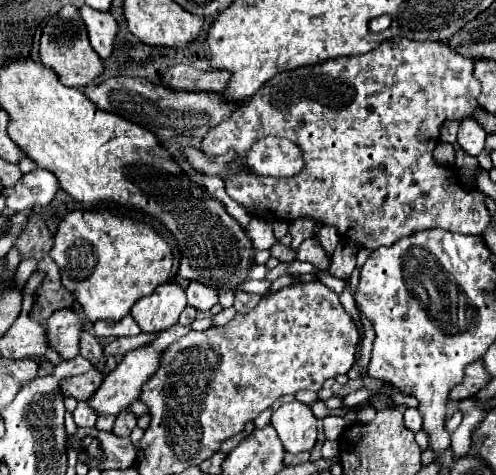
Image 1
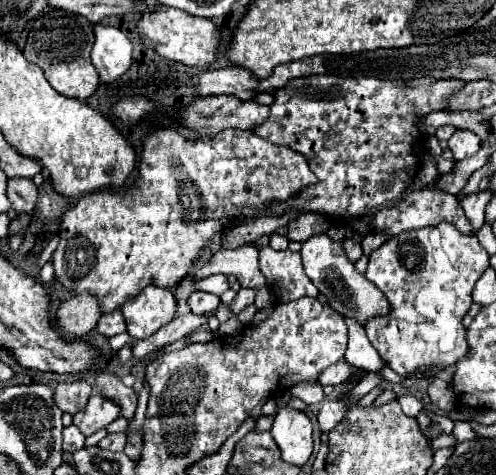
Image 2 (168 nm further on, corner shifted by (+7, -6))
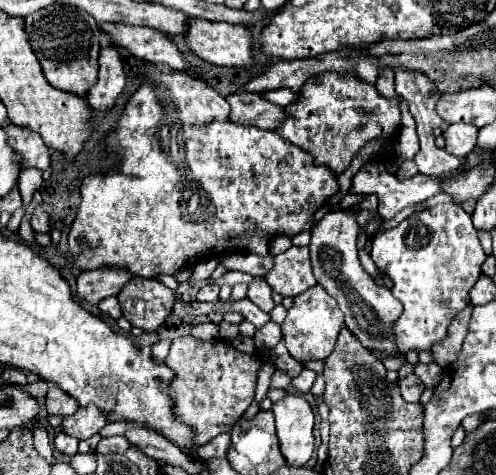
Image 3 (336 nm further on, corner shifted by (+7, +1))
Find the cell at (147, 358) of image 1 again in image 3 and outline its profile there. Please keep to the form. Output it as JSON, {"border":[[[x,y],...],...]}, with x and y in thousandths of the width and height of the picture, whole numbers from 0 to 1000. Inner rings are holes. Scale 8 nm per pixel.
{"border":[[[175,853],[159,857],[151,874],[131,878],[123,886],[123,907],[155,924],[179,924],[183,916],[200,912],[212,895],[212,874],[192,853]]]}

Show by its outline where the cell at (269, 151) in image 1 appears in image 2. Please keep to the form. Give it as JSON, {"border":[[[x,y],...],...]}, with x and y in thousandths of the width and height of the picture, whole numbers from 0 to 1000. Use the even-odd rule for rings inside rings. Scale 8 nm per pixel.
{"border":[[[476,272],[476,278],[446,278],[429,291],[421,286],[401,286],[393,295],[377,295],[369,291],[361,278],[341,278],[341,274],[329,274],[317,291],[317,295],[304,295],[304,291],[292,291],[288,299],[288,320],[284,320],[284,345],[280,345],[280,379],[272,383],[272,396],[256,396],[246,402],[226,402],[220,398],[198,400],[188,408],[175,408],[167,413],[143,442],[135,442],[123,459],[123,484],[119,484],[119,518],[115,526],[107,531],[103,539],[103,552],[107,552],[107,564],[111,564],[111,581],[115,589],[147,619],[167,619],[167,615],[179,615],[183,623],[196,627],[196,640],[200,640],[200,653],[204,661],[216,661],[216,657],[232,657],[240,653],[256,632],[264,632],[268,623],[280,623],[284,611],[300,598],[308,602],[325,602],[325,606],[341,606],[349,611],[365,585],[385,568],[393,543],[405,535],[405,522],[417,518],[417,509],[429,501],[429,493],[446,488],[450,484],[450,467],[458,467],[462,459],[514,459],[514,455],[526,455],[526,451],[563,451],[571,442],[571,429],[579,417],[595,413],[607,396],[631,387],[635,366],[623,358],[623,345],[615,337],[611,324],[603,320],[591,320],[587,312],[579,307],[558,307],[542,295],[530,295],[522,291],[514,280],[506,276],[492,276]],[[538,425],[558,425],[542,446],[526,446],[518,438],[530,438],[530,429]]]}

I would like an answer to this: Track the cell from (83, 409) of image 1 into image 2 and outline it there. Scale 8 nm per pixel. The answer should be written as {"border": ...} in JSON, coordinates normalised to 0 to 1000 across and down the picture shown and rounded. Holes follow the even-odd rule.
{"border":[[[139,893],[127,901],[127,947],[135,952],[151,952],[159,943],[171,939],[171,918],[167,909],[151,897],[151,893]]]}

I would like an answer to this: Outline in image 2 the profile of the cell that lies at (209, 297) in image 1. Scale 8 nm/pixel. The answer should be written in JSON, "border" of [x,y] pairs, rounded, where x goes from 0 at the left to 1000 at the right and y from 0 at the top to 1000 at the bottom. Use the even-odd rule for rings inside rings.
{"border":[[[393,611],[393,615],[385,615],[385,623],[381,623],[377,640],[381,640],[381,648],[385,648],[385,657],[389,657],[389,661],[409,665],[409,661],[429,657],[429,653],[446,640],[446,632],[442,632],[442,623],[433,623],[433,619]]]}

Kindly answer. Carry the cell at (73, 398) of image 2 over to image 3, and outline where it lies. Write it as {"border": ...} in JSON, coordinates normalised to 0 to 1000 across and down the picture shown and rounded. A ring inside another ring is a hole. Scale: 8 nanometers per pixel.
{"border":[[[99,815],[91,832],[91,865],[95,874],[139,878],[155,865],[155,844],[147,844],[147,836],[139,836],[135,827],[123,827],[115,815]]]}

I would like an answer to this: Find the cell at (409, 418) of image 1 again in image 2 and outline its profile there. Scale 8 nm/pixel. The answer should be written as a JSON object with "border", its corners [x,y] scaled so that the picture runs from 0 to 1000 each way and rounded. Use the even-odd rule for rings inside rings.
{"border":[[[808,834],[804,838],[804,851],[808,851],[808,863],[821,872],[821,876],[841,876],[849,867],[849,846],[837,838],[837,834]]]}

